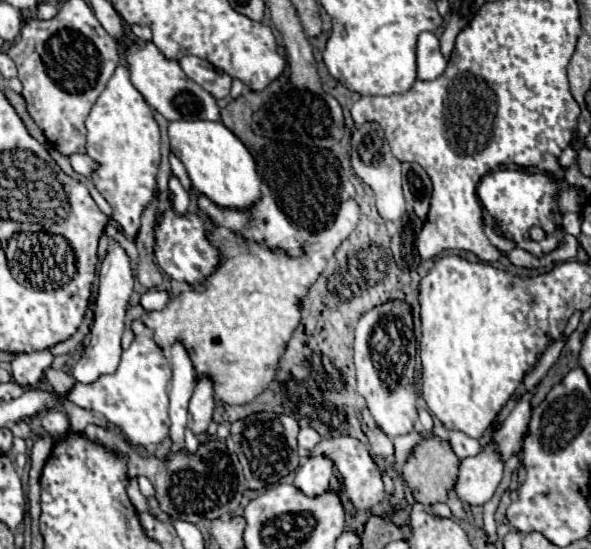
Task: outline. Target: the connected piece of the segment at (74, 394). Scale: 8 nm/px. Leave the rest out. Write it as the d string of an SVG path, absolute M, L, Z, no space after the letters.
M133 322L133 334L135 338L131 346L123 350L115 374L105 374L89 386L75 382L75 386L67 392L67 400L81 408L101 412L109 420L109 424L123 430L131 444L153 448L169 434L167 386L171 380L171 364L163 350L153 342L153 330L149 330L143 322Z

